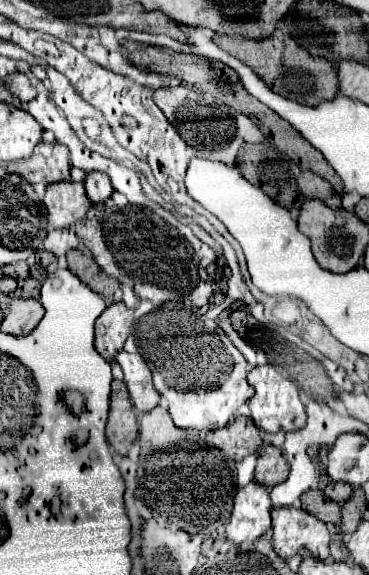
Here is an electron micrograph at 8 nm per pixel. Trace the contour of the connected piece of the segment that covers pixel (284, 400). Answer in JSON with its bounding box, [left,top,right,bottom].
[248,364,306,432]

